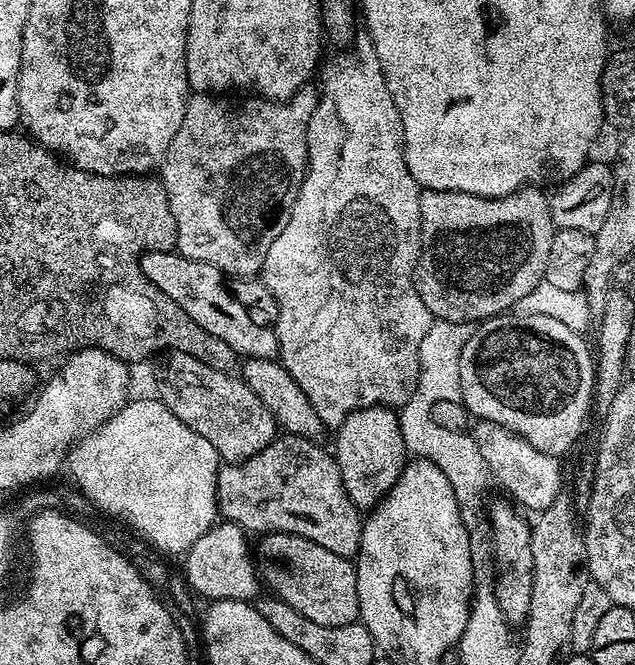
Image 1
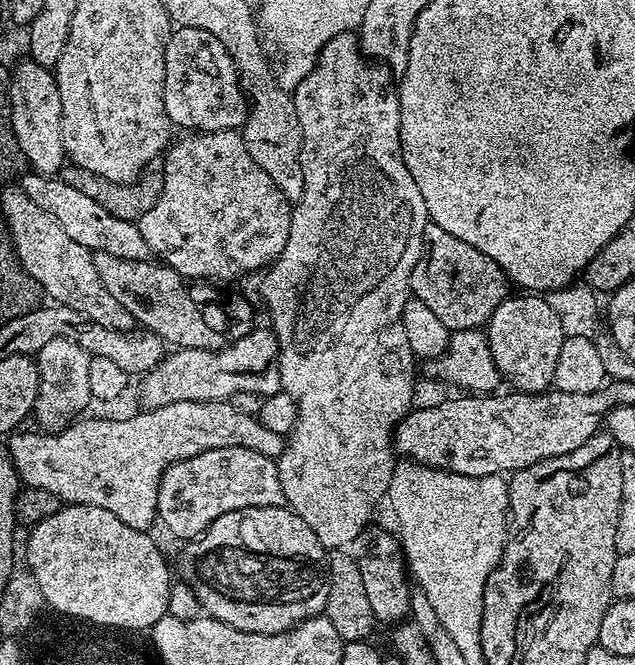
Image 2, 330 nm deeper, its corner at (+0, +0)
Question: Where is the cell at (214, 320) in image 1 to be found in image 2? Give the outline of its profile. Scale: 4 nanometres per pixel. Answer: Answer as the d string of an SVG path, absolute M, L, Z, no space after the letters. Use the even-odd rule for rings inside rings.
M28 170L19 177L18 186L26 198L30 198L30 202L37 204L40 209L46 210L46 214L50 214L50 218L54 218L54 222L58 222L63 232L69 238L74 238L78 246L86 246L91 253L114 254L117 258L127 260L149 259L146 238L142 238L139 227L133 221L110 214L106 206L94 202L90 194L82 194L82 190L70 186L59 175Z

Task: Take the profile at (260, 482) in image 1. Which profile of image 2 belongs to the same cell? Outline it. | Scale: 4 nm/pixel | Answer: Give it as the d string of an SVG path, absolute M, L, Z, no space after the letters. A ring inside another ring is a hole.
M215 448L194 458L172 464L162 474L158 490L159 523L168 527L172 536L191 542L222 514L243 508L281 506L285 503L277 461L245 448Z

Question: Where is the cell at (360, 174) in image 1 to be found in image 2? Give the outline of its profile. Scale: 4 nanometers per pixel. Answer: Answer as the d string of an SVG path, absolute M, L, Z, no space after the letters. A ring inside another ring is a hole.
M352 32L338 34L332 38L330 42L326 42L326 46L322 46L322 50L316 59L314 70L310 70L310 74L306 74L306 78L302 78L302 82L298 82L298 86L291 89L290 95L294 102L294 110L298 110L298 126L302 130L302 146L304 149L300 151L300 165L302 166L304 185L302 186L300 199L295 201L294 204L292 221L290 222L290 238L286 238L286 246L282 246L282 254L278 259L273 260L267 271L263 273L263 276L265 275L264 304L268 307L269 318L272 319L272 321L270 321L272 333L276 336L278 343L280 343L280 387L283 391L290 394L290 398L294 398L297 410L296 424L293 426L290 435L287 437L284 445L284 452L281 454L278 461L278 467L280 469L282 492L287 507L291 508L294 514L298 514L298 518L302 518L302 522L306 522L306 526L310 526L310 530L314 530L314 534L318 538L318 541L327 550L342 550L349 547L348 544L354 543L356 539L359 541L361 537L365 535L365 533L363 534L364 527L367 526L368 519L371 518L372 511L376 508L376 503L378 503L379 500L383 501L385 497L387 497L392 471L395 470L398 463L397 457L394 455L396 427L404 421L404 417L408 415L410 409L413 407L412 395L416 392L416 376L412 371L415 370L416 364L418 365L418 360L417 357L412 355L410 342L406 342L406 330L402 326L402 314L406 310L406 306L410 299L412 275L416 269L416 264L424 254L426 247L424 242L424 232L427 230L430 221L428 219L428 211L426 210L426 202L422 202L422 190L418 190L418 182L414 182L414 178L410 176L410 170L406 168L406 162L402 158L402 150L400 149L400 98L397 89L394 87L393 73L389 72L383 64L373 62L369 57L365 56L360 47L359 39L357 39Z

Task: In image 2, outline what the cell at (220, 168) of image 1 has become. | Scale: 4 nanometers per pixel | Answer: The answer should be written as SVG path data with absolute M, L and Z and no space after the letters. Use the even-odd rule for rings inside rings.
M239 131L201 132L185 136L188 136L185 140L177 139L167 149L162 169L164 192L138 221L149 253L189 281L232 280L247 272L259 273L267 269L282 254L286 238L290 238L293 205L284 197L274 178L270 178L270 174L250 156Z

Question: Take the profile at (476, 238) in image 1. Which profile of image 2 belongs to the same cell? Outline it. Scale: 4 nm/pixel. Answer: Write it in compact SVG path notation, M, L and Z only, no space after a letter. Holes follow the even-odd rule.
M429 223L424 232L424 242L426 245L424 254L417 262L412 275L411 295L415 299L426 302L426 306L430 306L430 311L453 333L468 329L483 329L494 314L494 310L498 310L501 302L510 295L508 275L498 266L498 262L486 258L482 250L474 250L470 242L462 242L462 238L454 238L454 234L442 230L442 226L437 224Z

